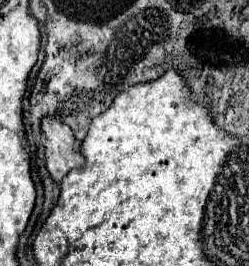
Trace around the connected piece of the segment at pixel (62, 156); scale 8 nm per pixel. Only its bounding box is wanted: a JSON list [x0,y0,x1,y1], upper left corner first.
[40,116,84,184]

